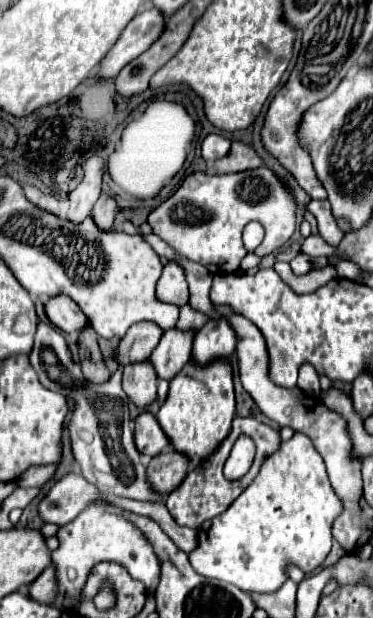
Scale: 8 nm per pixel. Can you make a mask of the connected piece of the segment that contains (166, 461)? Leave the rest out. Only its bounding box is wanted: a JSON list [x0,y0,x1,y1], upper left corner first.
[146,450,190,494]

